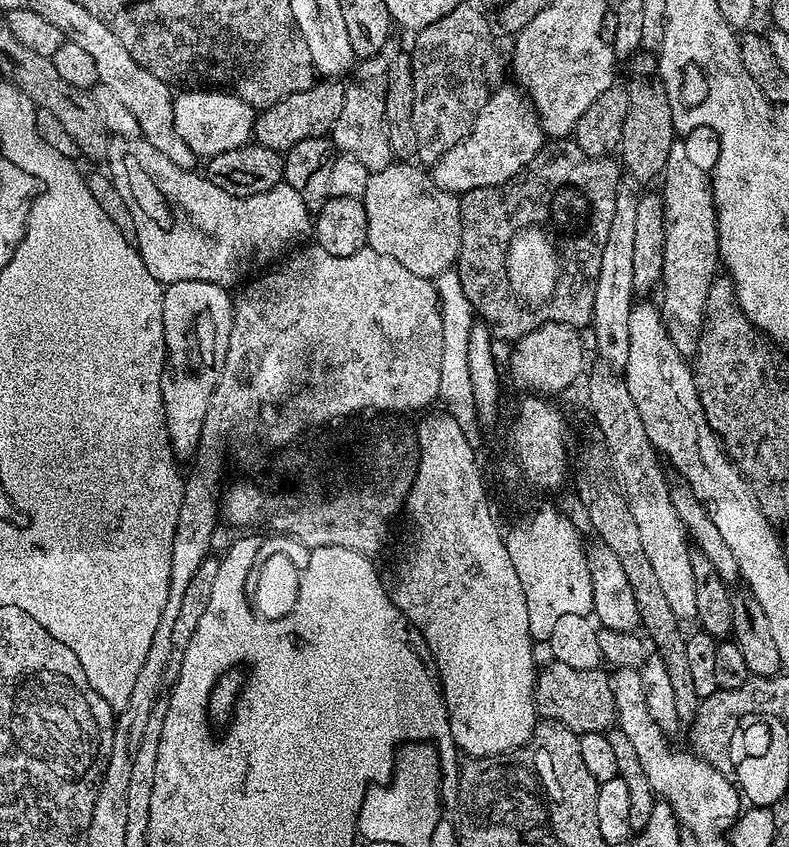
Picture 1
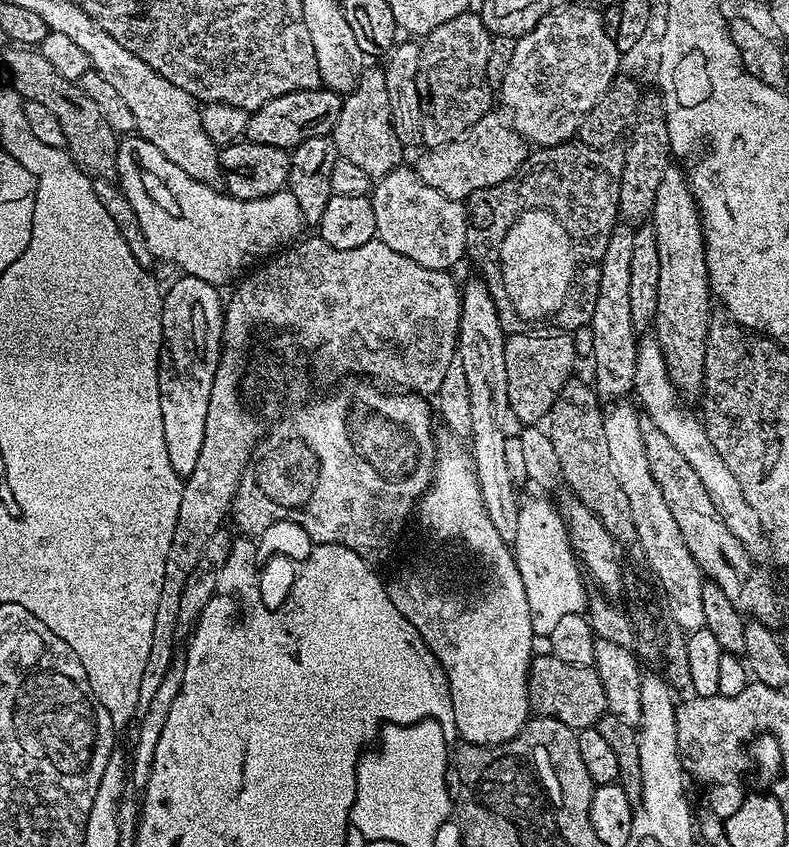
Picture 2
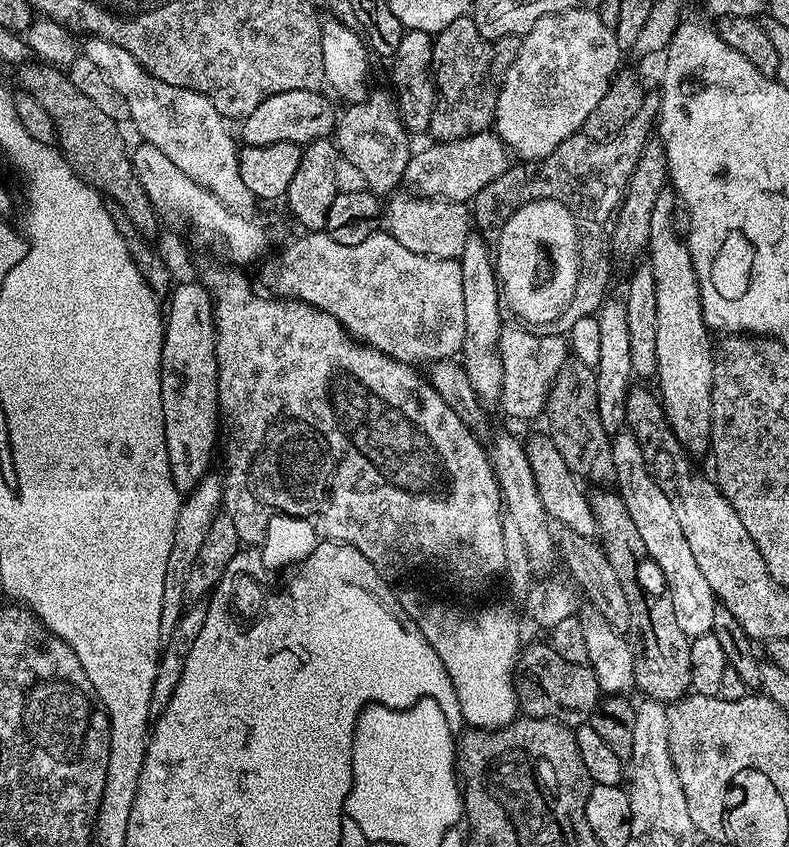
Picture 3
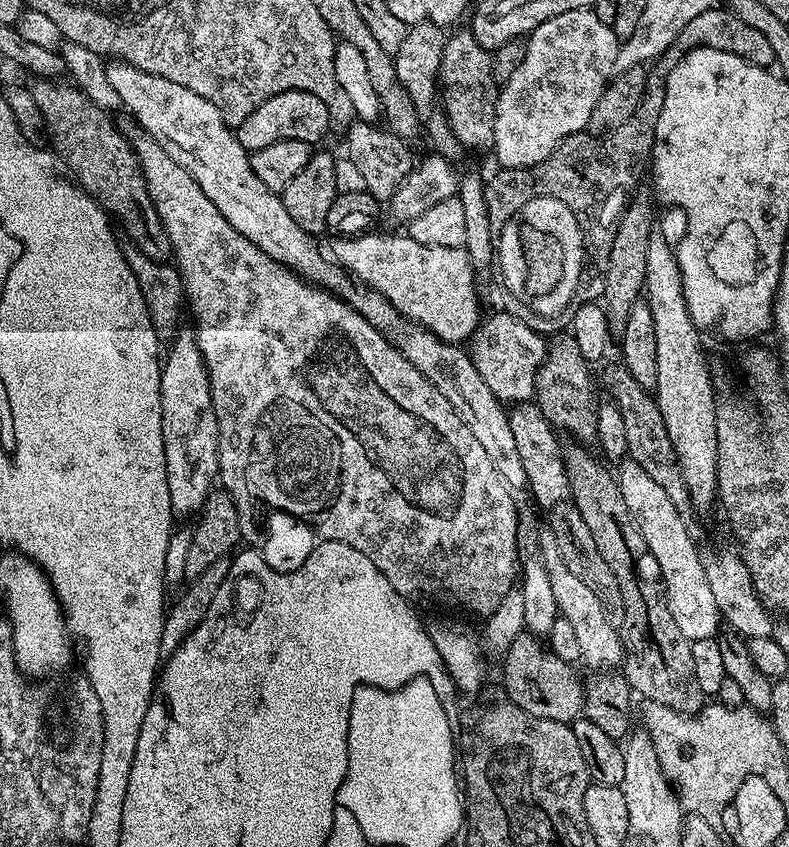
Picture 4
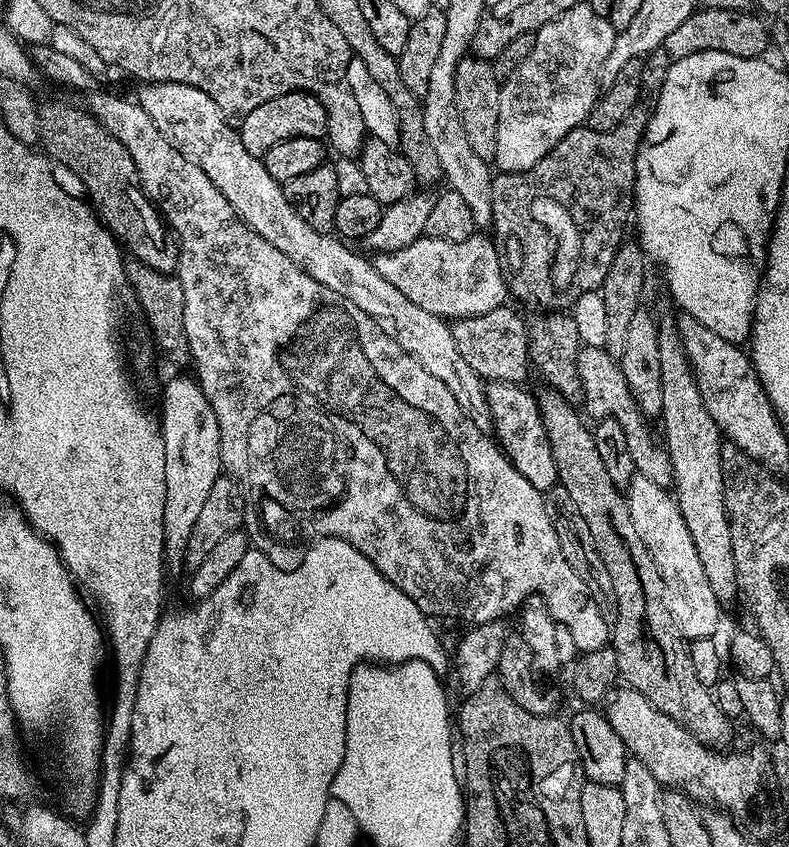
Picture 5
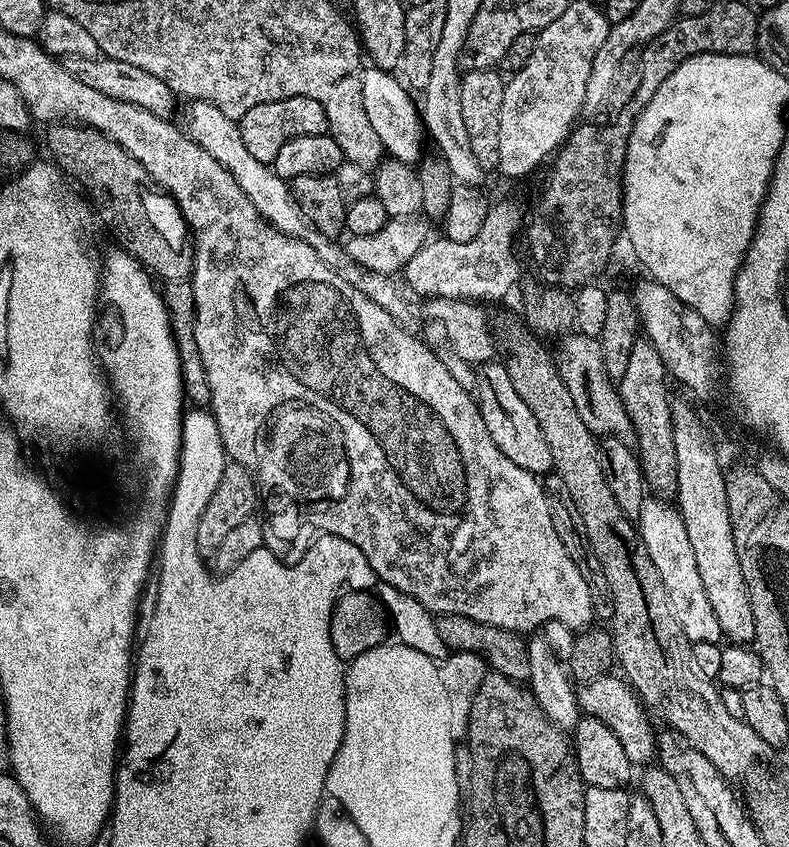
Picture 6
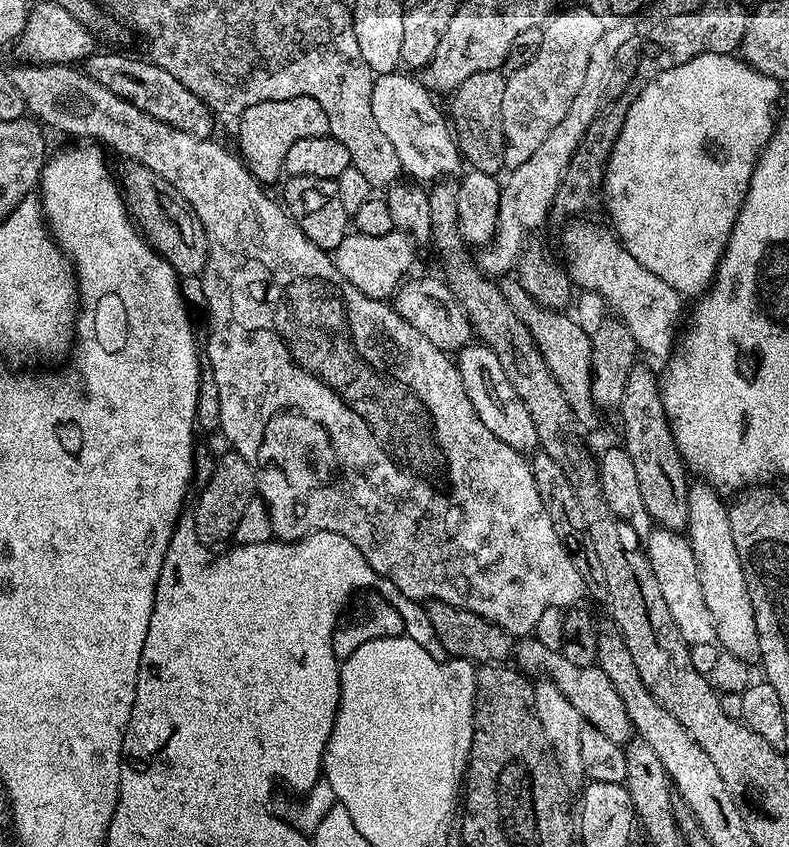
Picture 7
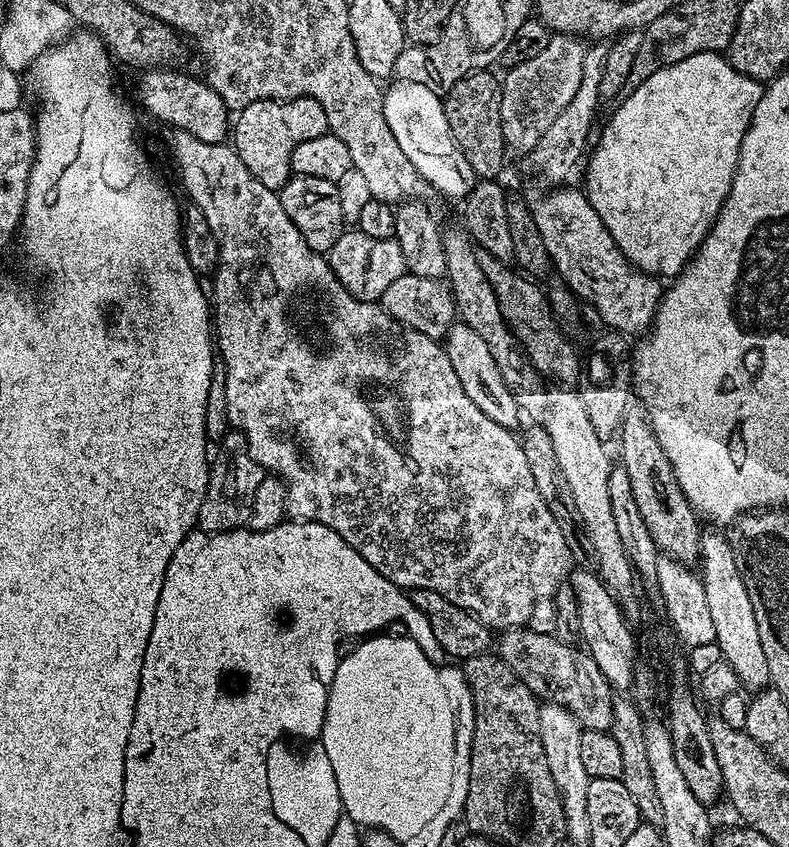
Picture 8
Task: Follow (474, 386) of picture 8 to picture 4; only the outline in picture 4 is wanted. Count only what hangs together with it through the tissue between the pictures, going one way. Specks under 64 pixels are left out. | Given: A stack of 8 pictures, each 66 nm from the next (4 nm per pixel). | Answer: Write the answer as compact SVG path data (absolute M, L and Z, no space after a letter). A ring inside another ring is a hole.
M535 402L517 403L508 412L510 431L514 434L514 442L518 445L518 455L522 458L522 467L526 470L527 491L532 492L536 504L541 510L563 504L571 497L570 478L566 474L564 448L560 444L561 437L552 423L544 417L539 404Z

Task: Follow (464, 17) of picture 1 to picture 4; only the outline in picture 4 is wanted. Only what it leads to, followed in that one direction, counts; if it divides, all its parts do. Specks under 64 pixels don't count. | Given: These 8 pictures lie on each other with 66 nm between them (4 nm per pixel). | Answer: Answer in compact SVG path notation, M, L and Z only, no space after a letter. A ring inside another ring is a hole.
M471 30L456 32L453 36L451 33L445 39L438 84L442 89L442 115L448 120L454 138L465 149L491 149L498 86L494 82L492 52L478 46Z

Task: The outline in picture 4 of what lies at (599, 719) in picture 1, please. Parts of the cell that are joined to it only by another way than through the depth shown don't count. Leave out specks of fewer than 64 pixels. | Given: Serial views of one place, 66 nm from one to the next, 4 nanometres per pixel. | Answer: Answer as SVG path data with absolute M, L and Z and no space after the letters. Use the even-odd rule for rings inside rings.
M525 630L503 653L504 692L511 703L517 704L534 718L550 718L554 722L571 724L581 719L584 711L585 681L576 677L576 668L562 662L539 636Z

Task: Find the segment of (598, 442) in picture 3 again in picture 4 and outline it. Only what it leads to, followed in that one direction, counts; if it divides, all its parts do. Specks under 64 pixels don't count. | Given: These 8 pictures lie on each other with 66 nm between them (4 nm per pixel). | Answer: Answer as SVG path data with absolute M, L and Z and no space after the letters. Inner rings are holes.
M556 334L547 345L547 356L536 378L535 403L539 404L542 414L553 428L561 433L569 432L576 442L595 441L598 434L601 401L596 400L596 384L588 368L591 368L590 362L579 350L575 338L571 334Z

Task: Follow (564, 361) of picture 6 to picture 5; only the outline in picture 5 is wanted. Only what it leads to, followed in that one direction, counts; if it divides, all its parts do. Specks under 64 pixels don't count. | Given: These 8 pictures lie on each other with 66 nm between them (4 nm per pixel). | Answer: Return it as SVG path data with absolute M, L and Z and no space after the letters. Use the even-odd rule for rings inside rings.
M581 347L576 359L576 369L580 379L580 396L584 400L583 411L593 421L614 418L626 437L626 446L630 450L630 458L634 458L634 466L637 473L649 476L654 482L664 484L672 479L672 463L670 454L664 447L661 437L652 433L649 417L640 412L638 402L634 402L634 394L630 386L626 386L626 378L620 369L619 359L611 356L605 347L589 348Z

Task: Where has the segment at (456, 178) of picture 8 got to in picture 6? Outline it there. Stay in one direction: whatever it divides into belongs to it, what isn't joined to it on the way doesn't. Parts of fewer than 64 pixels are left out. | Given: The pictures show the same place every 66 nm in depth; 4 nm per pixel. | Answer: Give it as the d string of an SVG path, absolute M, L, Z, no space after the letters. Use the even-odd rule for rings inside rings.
M375 66L365 67L360 77L362 106L366 106L366 118L370 118L370 126L374 126L374 131L378 134L385 153L391 159L415 165L422 156L420 147L423 146L424 142L426 144L425 127L421 121L421 109L416 100L412 101L411 94L413 95L413 93L399 79L396 81L392 76L395 75L391 71Z

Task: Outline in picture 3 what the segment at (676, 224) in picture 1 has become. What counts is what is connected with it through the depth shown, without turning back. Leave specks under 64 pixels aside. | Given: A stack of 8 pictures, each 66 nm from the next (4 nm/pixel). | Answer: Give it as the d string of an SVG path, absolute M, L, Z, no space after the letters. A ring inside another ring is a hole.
M665 190L658 194L658 200L651 212L650 236L646 249L646 262L654 270L654 291L658 294L658 358L656 359L655 383L660 383L658 395L664 406L664 417L674 430L678 442L689 454L707 453L712 439L712 419L710 418L710 402L712 401L712 383L714 382L714 340L711 340L708 323L704 321L698 278L694 270L694 262L690 258L690 250L685 237L676 233L676 208L678 197L675 192Z

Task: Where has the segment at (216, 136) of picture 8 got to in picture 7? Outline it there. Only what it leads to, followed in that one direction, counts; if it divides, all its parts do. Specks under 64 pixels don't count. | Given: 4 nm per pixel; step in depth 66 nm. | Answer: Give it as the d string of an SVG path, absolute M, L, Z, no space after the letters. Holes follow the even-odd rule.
M93 51L86 61L86 74L98 82L100 88L110 90L114 95L128 100L138 110L158 118L158 122L166 122L183 132L189 132L195 136L211 137L212 119L214 113L208 104L194 94L194 90L186 90L174 74L162 70L162 66L152 63L147 58L139 60L136 56L123 56L120 52Z

